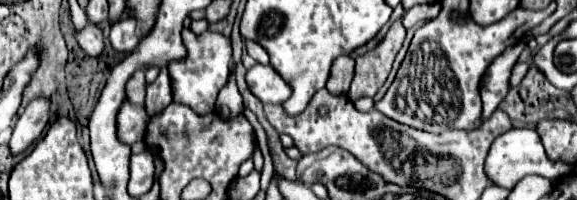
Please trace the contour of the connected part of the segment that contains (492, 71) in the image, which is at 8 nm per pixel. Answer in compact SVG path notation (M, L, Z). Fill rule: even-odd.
M519 42L519 44L511 46L511 50L505 50L487 68L487 74L485 74L485 80L483 80L483 88L481 88L483 116L489 116L489 108L499 106L499 102L507 96L511 70L513 70L513 66L515 66L515 62L517 62L517 58L519 58L523 48L525 48L525 42Z

